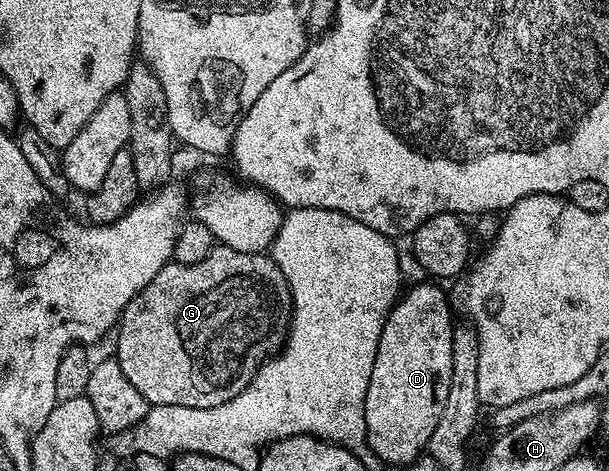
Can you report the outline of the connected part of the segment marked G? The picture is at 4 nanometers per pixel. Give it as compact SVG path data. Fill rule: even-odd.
M217 245L213 247L210 257L206 257L206 261L198 261L198 265L182 265L175 261L167 263L158 273L158 277L154 277L154 281L150 281L150 285L146 285L146 289L142 289L139 295L133 297L130 305L126 305L126 309L121 313L119 324L114 331L114 336L116 335L114 358L122 367L122 373L125 374L126 379L134 385L135 389L138 389L138 393L151 406L210 409L238 397L238 393L242 393L242 389L246 389L246 385L250 385L250 381L256 375L256 370L264 364L265 359L273 353L279 352L283 347L284 341L288 337L288 325L291 322L292 294L282 269L278 269L275 261L264 253L247 255L238 253L238 249Z

